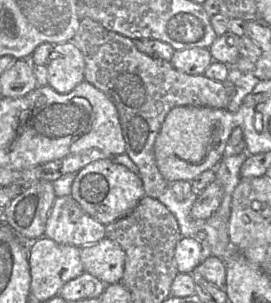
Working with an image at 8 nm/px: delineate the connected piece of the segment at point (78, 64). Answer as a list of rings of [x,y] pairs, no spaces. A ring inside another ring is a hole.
[[[73,41],[53,46],[47,65],[48,85],[60,94],[67,94],[85,80],[84,56]]]

